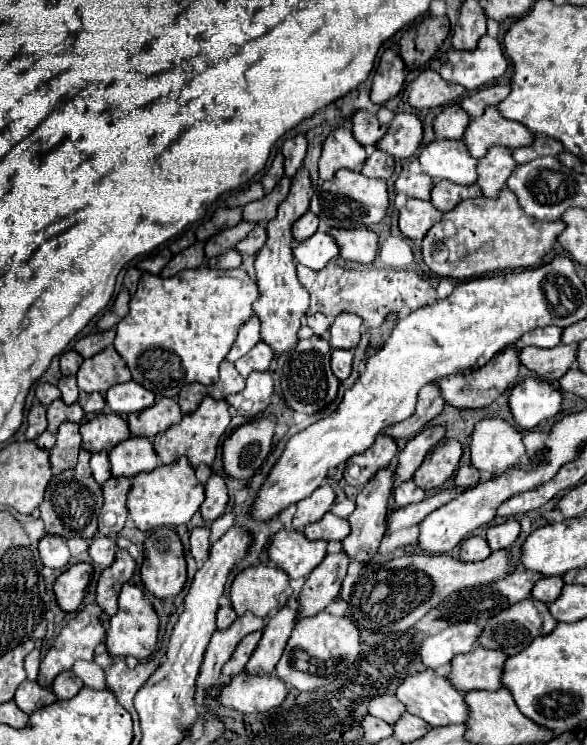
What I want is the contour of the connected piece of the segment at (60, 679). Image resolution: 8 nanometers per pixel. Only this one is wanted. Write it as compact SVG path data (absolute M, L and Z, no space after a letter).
M70 670L58 674L54 678L54 684L52 684L52 692L56 694L58 700L68 700L68 698L76 696L80 688L82 688L82 680Z

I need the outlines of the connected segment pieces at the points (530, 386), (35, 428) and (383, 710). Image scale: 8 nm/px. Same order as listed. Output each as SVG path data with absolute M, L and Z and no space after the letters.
M526 378L510 392L510 410L522 430L530 430L544 420L554 418L562 408L562 392L540 378Z
M34 402L34 406L28 412L26 440L36 440L44 430L46 430L46 406L40 402Z
M376 696L368 702L368 714L376 716L388 724L394 724L404 710L406 710L404 704L398 702L394 696Z

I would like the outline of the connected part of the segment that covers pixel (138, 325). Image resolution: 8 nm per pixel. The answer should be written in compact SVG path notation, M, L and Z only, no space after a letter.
M200 266L196 270L182 270L172 278L142 274L138 290L130 300L130 312L116 326L114 348L126 360L134 382L150 388L156 396L174 398L186 384L212 384L218 380L218 364L226 358L242 324L254 314L252 302L256 298L256 282L240 268L210 270L208 266Z

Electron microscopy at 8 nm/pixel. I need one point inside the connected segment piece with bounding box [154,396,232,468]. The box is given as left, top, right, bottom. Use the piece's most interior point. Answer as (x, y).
(197, 435)

